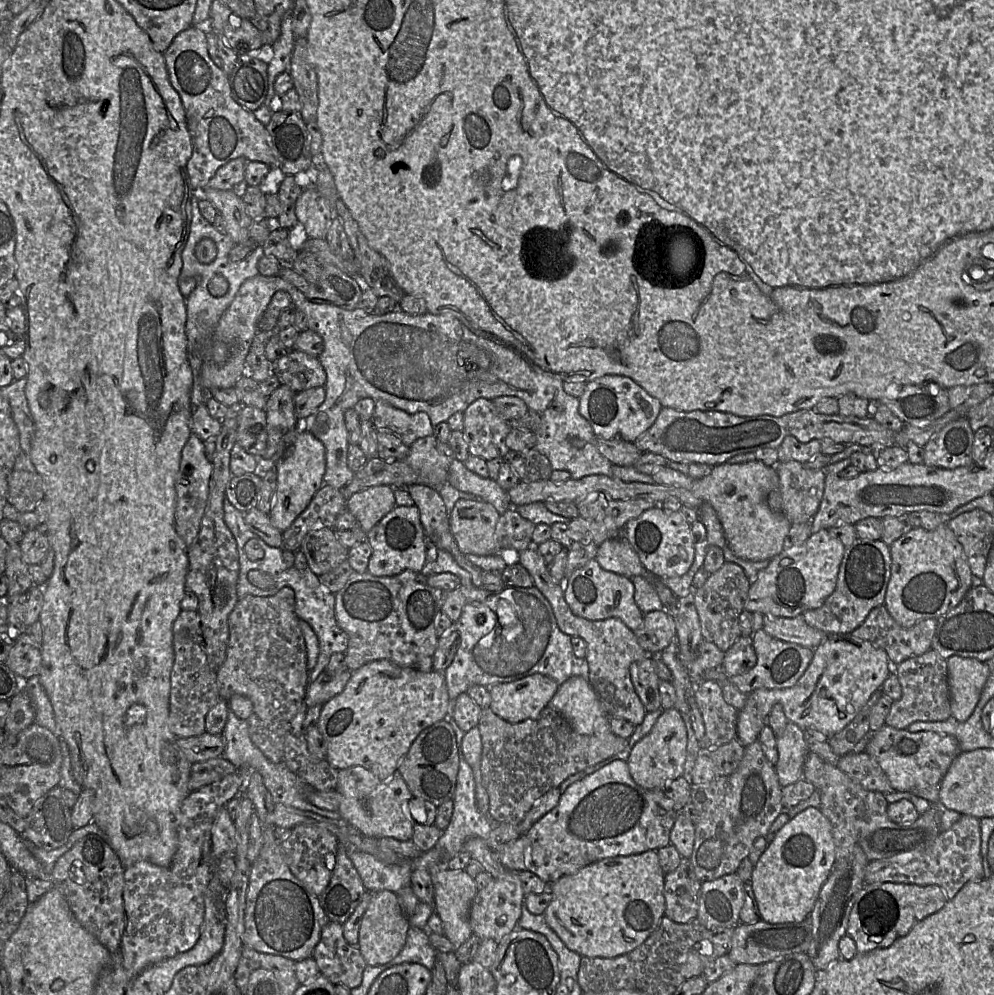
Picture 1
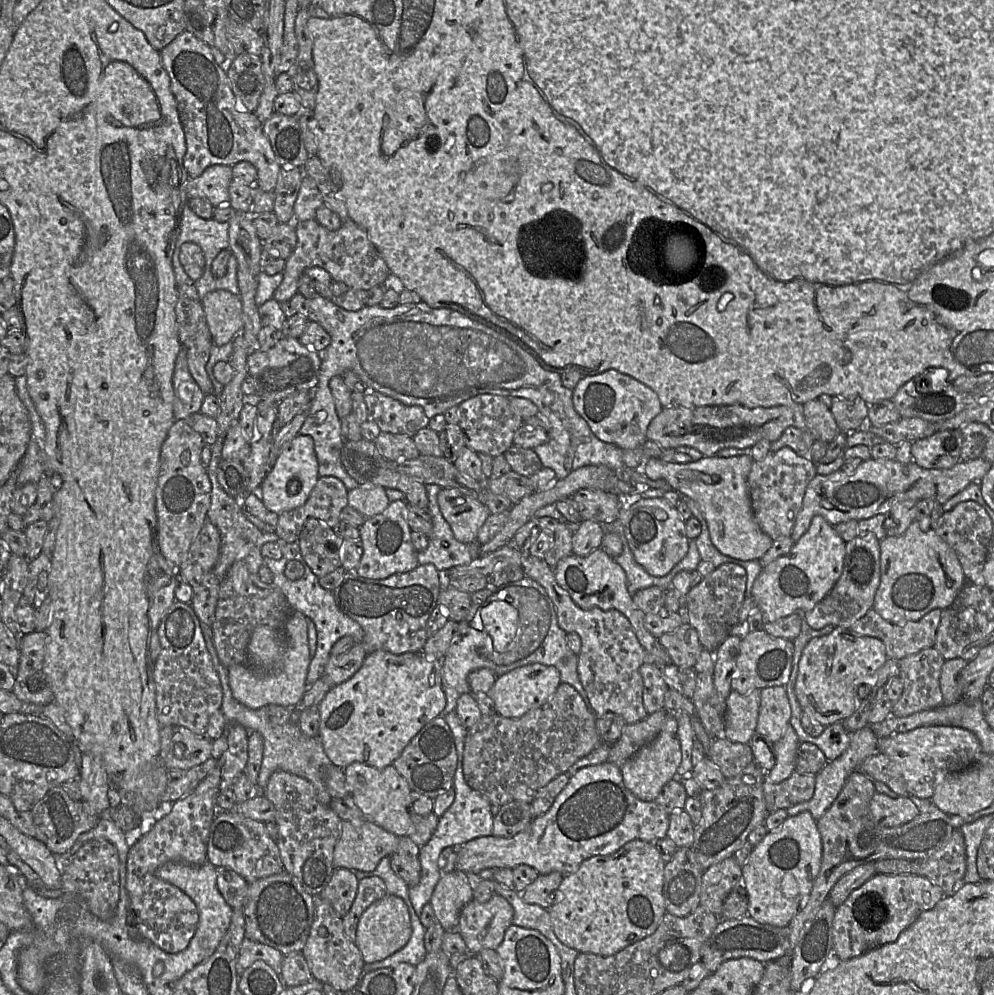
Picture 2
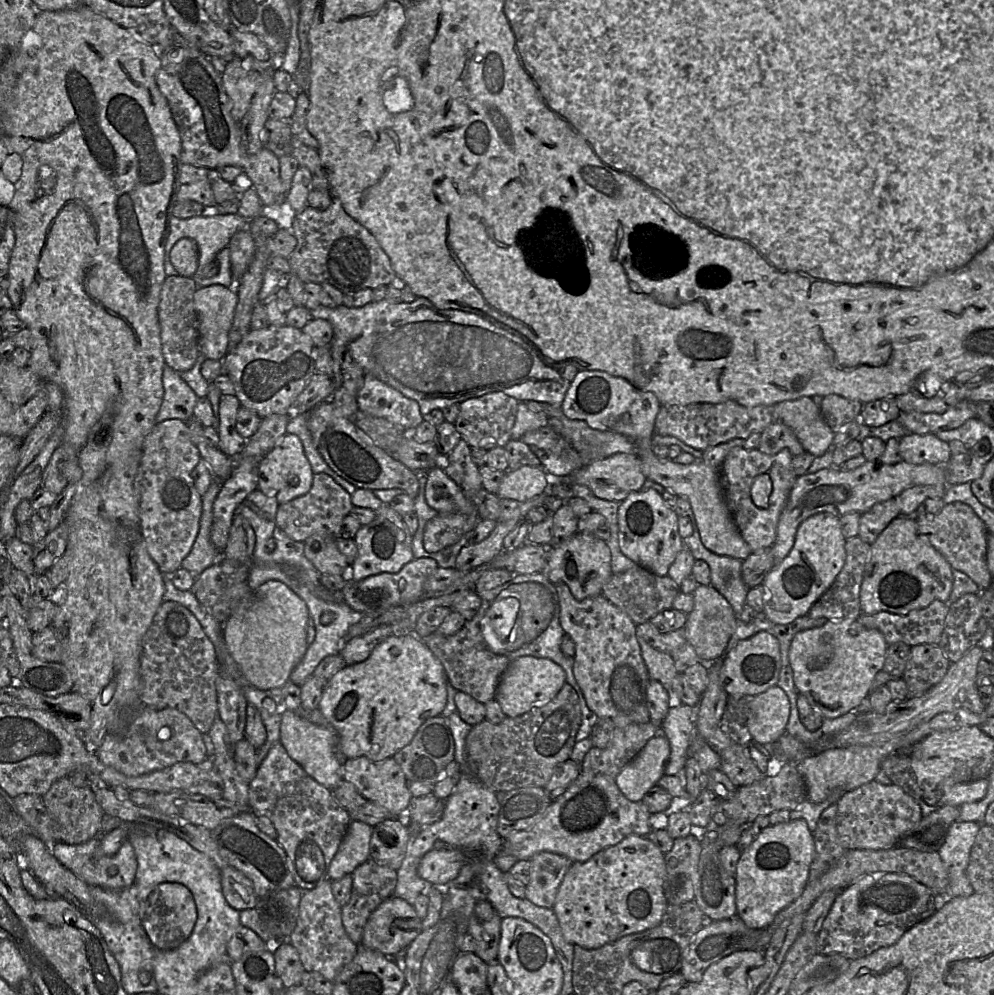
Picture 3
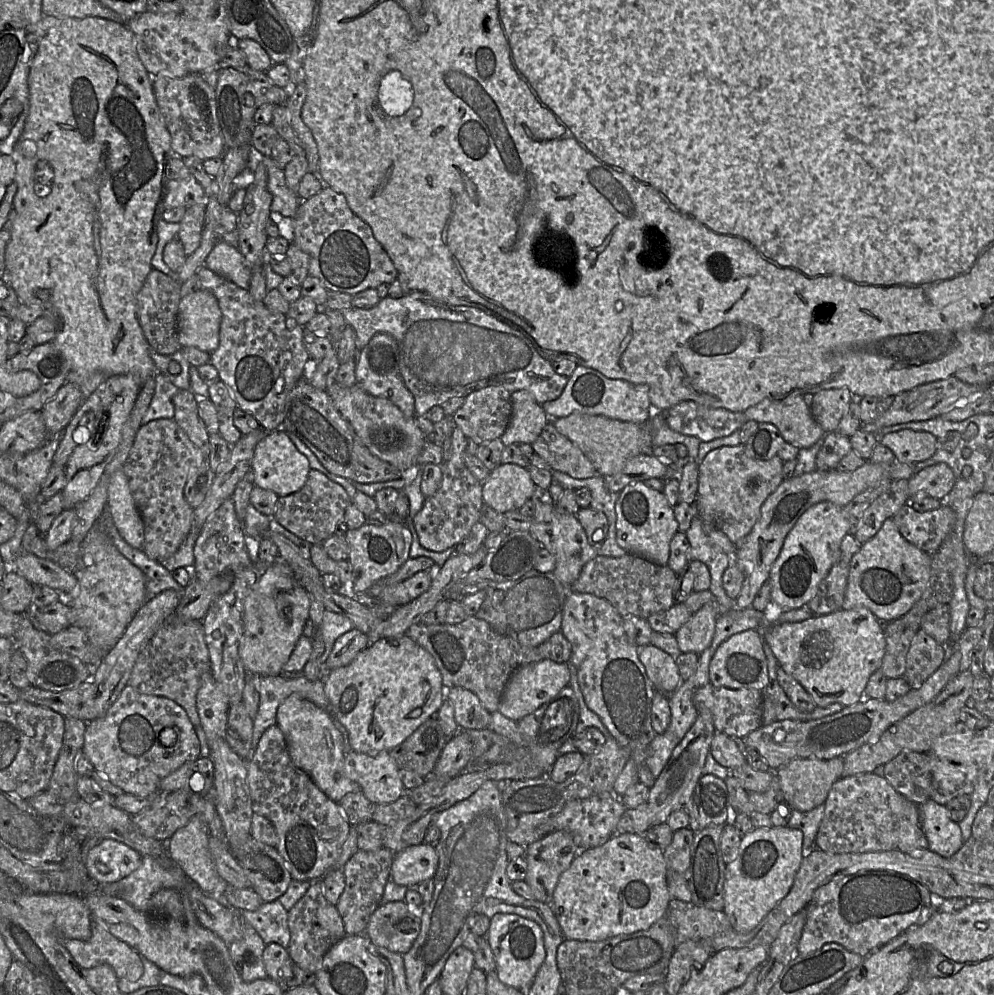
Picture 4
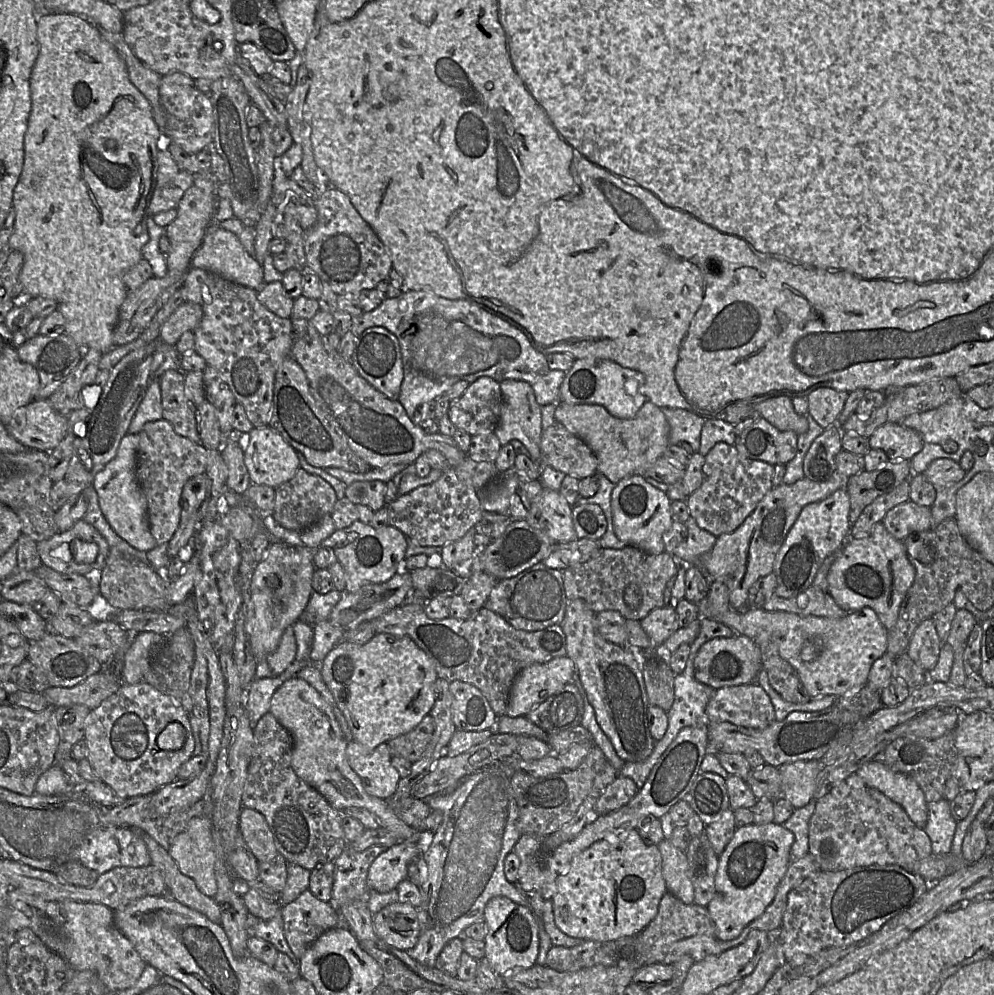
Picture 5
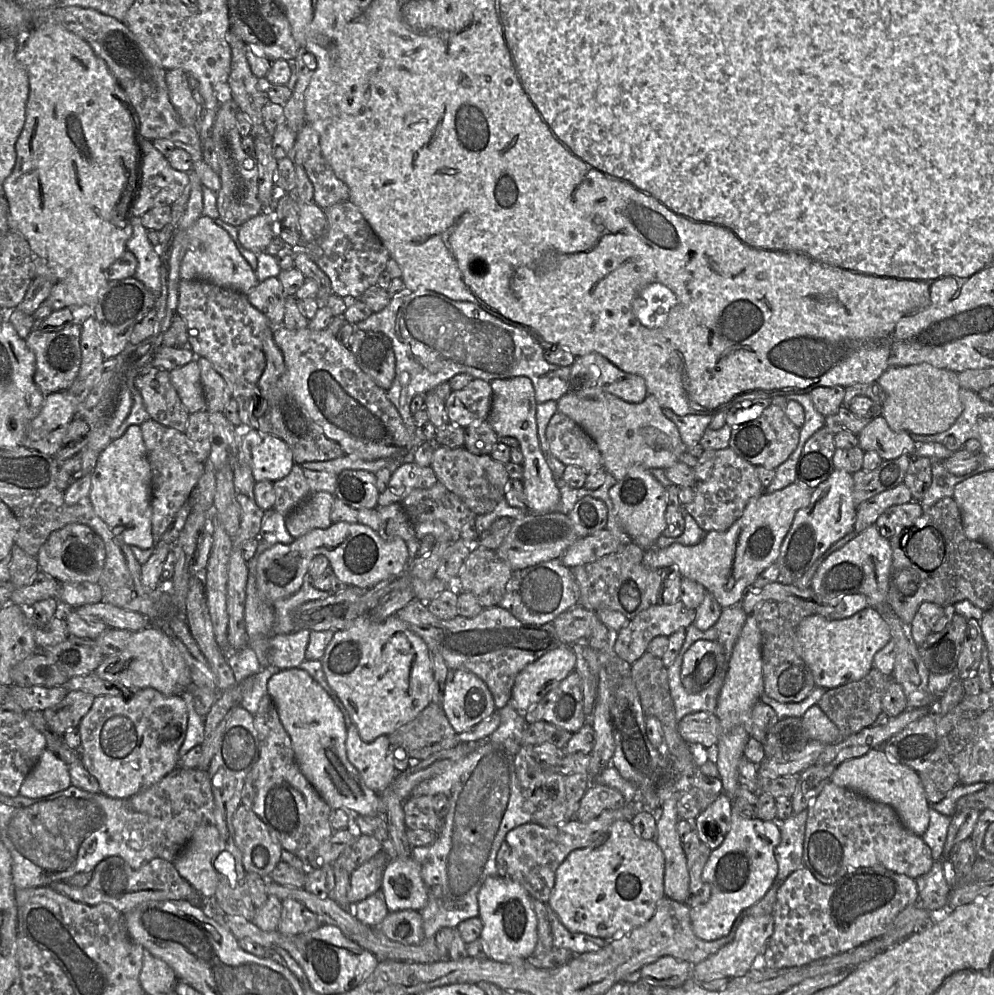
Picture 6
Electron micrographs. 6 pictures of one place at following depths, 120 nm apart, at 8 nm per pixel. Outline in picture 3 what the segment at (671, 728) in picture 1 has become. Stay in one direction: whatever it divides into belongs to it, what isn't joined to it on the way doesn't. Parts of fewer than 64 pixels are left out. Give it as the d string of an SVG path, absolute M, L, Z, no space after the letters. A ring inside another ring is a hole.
M659 733L651 738L638 755L616 777L616 784L623 795L632 802L641 802L645 794L665 775L664 770L671 753L669 740Z

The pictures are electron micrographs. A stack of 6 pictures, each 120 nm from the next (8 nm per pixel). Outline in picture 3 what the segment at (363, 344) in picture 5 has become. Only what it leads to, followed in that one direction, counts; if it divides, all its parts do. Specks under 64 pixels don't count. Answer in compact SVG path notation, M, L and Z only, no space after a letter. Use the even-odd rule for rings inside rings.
M369 373L365 374L363 385L357 393L357 404L358 410L387 419L404 433L412 433L424 420L415 400Z

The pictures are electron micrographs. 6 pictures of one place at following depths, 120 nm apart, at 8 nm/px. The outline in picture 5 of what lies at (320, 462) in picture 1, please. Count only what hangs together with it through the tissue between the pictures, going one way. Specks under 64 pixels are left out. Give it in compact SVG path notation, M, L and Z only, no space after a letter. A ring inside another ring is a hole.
M269 427L254 428L245 437L243 459L251 484L277 488L300 468L297 451Z

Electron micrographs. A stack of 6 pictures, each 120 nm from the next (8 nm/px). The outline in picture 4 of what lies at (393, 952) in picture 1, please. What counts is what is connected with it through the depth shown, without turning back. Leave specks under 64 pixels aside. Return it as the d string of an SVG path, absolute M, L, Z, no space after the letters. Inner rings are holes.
M393 901L375 910L365 934L375 945L404 955L411 949L420 929L420 912L405 901Z

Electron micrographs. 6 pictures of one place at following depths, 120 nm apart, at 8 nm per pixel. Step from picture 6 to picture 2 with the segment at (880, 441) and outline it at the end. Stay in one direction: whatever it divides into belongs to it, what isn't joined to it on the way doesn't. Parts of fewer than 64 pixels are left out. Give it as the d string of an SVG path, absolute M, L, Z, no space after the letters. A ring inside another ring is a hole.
M959 428L937 431L911 444L913 462L926 469L951 468L961 461L964 436Z

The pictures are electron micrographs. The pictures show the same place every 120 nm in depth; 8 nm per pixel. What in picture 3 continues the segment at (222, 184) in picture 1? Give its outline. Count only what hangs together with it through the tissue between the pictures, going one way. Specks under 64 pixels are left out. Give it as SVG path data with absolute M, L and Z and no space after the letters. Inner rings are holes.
M189 164L179 166L178 202L192 200L202 204L207 210L214 210L217 203L208 179L209 169Z

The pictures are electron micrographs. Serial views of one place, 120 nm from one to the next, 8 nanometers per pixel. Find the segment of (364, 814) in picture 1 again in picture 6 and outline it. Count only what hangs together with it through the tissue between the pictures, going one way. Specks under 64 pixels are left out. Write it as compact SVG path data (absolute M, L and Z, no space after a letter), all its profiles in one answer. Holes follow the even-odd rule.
M353 723L347 728L348 760L358 770L366 786L376 793L386 790L399 772L392 764L388 748L387 735L381 735L373 742L367 743L361 739Z

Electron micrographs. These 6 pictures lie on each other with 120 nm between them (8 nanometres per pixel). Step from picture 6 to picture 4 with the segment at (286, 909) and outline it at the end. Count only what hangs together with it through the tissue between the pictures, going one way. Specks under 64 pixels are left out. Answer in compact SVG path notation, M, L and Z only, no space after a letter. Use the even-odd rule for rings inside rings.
M311 880L306 893L288 912L290 941L288 951L293 962L302 969L316 972L325 954L347 934L336 905L327 901L323 893L322 880Z

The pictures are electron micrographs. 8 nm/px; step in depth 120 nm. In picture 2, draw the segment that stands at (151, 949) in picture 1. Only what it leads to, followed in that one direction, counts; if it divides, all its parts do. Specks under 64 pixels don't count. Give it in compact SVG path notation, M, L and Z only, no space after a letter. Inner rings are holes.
M226 721L227 749L217 759L214 769L199 783L196 789L187 793L180 800L175 801L168 814L158 816L151 824L149 831L129 847L125 887L130 902L130 924L138 935L151 941L165 952L178 953L189 945L197 929L199 914L194 901L178 887L159 878L156 875L156 871L167 862L201 866L208 861L207 843L210 828L220 811L217 805L217 798L222 791L228 788L232 789L233 784L245 772L248 761L248 737L249 731L245 727L240 724L227 725Z

